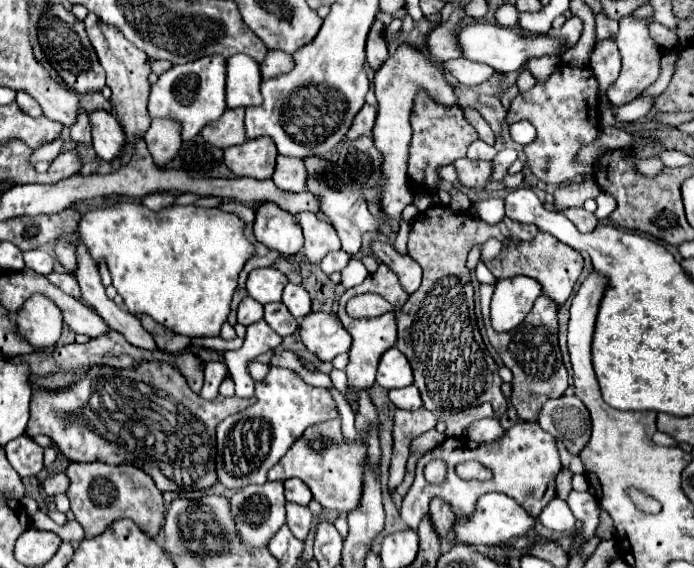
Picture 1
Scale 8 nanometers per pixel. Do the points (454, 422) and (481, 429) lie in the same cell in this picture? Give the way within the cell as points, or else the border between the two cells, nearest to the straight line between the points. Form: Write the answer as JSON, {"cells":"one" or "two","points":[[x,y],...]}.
{"cells":"two","points":[[462,434],[463,431],[465,431],[465,429],[470,424],[473,424],[476,420],[493,416],[494,410]]}

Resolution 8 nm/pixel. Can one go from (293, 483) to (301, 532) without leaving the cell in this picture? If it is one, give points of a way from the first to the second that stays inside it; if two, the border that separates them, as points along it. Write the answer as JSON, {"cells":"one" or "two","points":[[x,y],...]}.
{"cells":"two","points":[[287,501],[293,502],[294,504],[300,504],[300,506],[308,507]]}

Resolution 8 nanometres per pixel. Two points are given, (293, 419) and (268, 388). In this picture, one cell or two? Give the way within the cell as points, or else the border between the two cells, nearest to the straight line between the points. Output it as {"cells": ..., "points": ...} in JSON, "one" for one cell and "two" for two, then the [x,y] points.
{"cells":"one","points":[[285,398]]}

